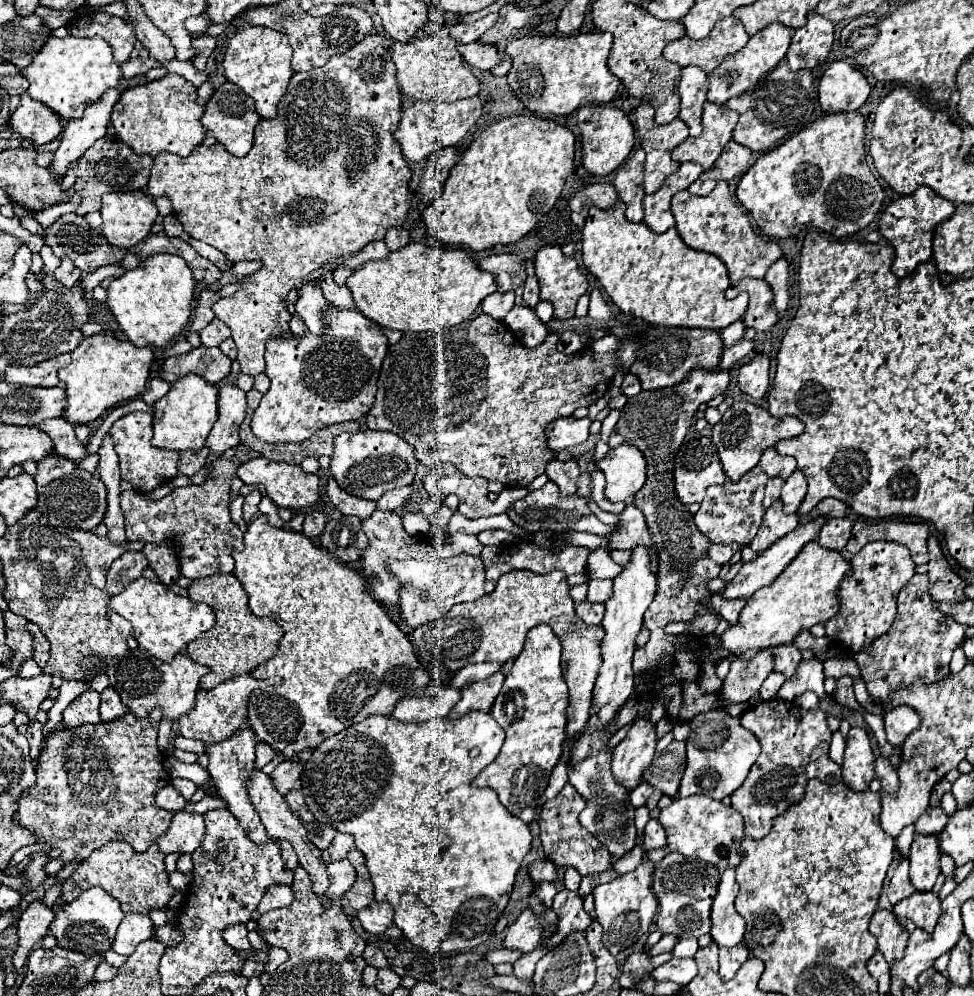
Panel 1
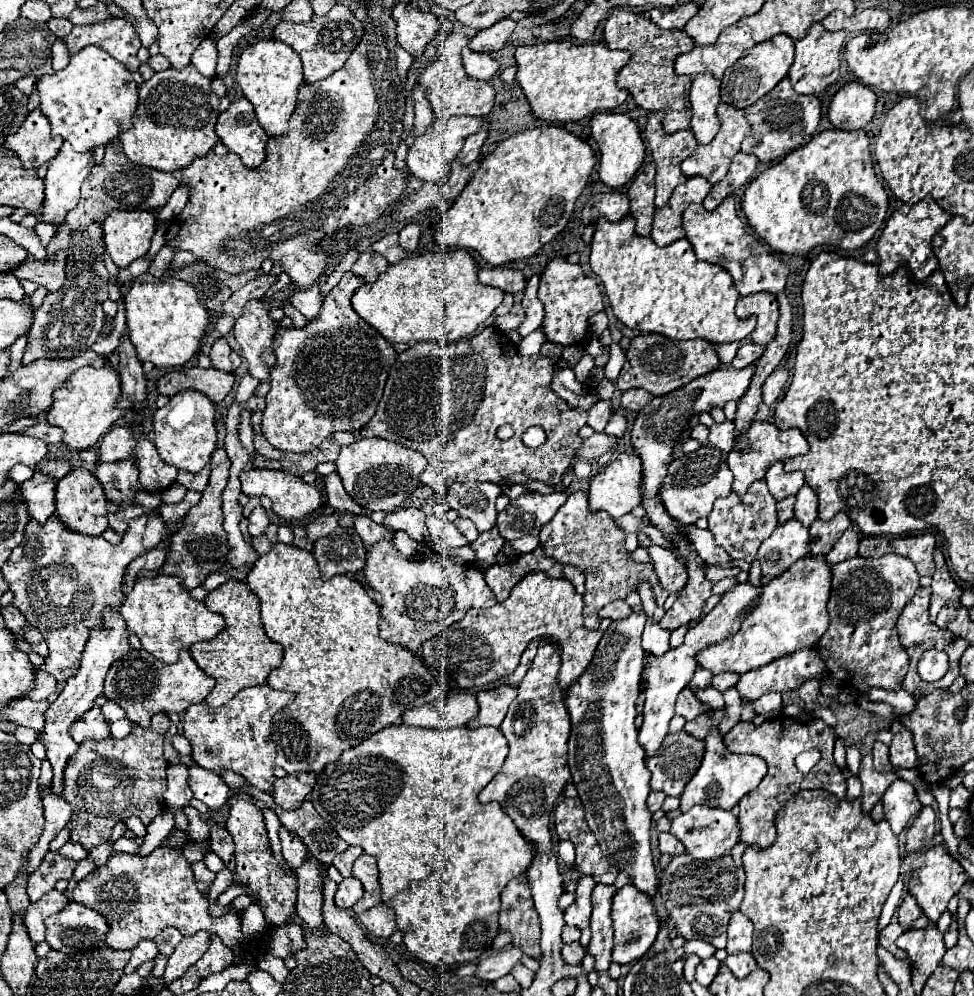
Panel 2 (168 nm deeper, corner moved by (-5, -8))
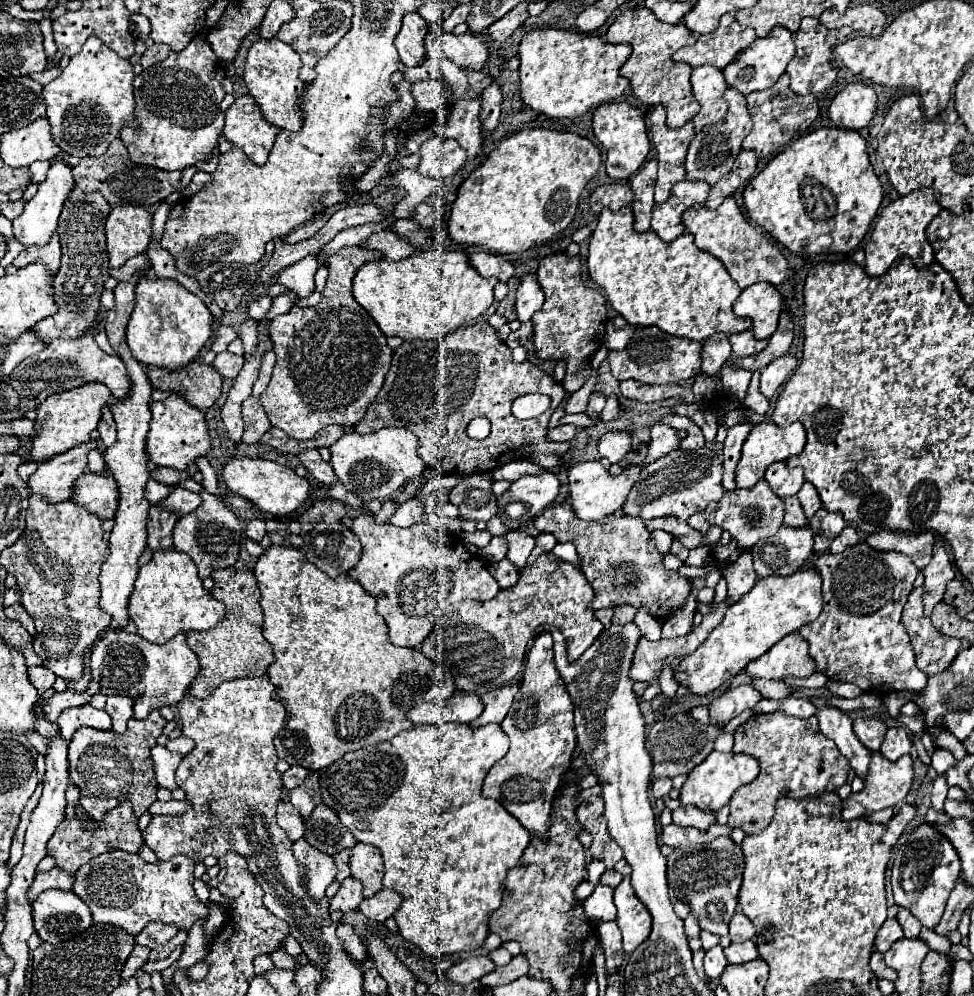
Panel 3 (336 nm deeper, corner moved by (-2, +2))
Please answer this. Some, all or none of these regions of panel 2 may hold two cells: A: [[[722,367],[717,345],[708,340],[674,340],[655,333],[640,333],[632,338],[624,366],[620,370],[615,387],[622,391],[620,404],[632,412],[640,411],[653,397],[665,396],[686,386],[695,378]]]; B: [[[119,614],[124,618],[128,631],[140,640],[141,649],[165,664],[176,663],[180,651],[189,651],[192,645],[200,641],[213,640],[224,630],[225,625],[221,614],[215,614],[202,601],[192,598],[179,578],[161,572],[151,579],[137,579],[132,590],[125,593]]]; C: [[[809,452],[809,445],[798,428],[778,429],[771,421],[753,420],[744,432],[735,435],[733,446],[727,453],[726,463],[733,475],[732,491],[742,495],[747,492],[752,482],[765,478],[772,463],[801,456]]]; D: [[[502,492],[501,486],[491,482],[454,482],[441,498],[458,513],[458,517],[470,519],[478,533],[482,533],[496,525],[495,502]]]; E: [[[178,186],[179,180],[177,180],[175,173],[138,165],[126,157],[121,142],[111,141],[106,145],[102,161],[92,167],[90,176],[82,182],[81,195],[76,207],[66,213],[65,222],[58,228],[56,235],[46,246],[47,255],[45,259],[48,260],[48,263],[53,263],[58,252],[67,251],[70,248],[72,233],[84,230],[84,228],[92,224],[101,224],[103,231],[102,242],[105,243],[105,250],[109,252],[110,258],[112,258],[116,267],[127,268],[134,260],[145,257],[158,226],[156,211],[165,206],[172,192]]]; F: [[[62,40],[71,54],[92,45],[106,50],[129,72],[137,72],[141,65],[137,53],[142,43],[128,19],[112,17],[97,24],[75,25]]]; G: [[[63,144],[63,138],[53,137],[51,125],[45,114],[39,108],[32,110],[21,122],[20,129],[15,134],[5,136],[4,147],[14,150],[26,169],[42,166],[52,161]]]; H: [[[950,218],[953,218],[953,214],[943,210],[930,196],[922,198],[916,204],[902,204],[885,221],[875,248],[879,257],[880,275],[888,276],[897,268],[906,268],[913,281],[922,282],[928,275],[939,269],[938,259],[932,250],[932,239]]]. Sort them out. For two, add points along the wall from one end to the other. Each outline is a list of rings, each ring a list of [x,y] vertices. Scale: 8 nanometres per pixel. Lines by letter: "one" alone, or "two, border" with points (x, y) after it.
A: two, border (622, 392), (625, 389), (639, 387), (647, 390), (653, 396)
B: one
C: one
D: one
E: two, border (155, 212), (146, 209), (114, 209), (101, 224)
F: one
G: one
H: one

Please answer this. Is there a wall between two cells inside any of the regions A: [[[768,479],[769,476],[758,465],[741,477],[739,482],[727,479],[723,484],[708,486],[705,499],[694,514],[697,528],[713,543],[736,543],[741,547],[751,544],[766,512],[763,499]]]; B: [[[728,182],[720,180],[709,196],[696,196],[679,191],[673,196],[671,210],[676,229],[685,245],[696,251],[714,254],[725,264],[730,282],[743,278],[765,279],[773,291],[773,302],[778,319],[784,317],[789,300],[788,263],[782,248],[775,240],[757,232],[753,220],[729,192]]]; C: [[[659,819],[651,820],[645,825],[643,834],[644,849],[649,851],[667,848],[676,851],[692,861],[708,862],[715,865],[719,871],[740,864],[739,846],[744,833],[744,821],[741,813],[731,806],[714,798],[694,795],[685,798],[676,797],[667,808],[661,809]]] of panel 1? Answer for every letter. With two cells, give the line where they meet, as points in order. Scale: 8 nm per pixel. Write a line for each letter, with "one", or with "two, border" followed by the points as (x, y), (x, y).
A: one
B: two, border (783, 258), (781, 257), (766, 271), (764, 278)
C: two, border (659, 819), (658, 822), (666, 834), (667, 847)

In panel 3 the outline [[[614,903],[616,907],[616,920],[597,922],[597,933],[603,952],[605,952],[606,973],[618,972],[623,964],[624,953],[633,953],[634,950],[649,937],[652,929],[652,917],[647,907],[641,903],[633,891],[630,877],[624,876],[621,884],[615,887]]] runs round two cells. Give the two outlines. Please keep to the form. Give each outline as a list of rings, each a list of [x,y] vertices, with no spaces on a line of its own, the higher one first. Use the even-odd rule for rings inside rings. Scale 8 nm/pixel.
[[[624,876],[615,887],[616,921],[621,929],[624,953],[634,950],[649,937],[652,917],[633,891],[630,877]]]
[[[616,920],[597,922],[596,925],[601,948],[605,952],[606,973],[609,975],[618,972],[618,968],[624,961],[621,929]]]

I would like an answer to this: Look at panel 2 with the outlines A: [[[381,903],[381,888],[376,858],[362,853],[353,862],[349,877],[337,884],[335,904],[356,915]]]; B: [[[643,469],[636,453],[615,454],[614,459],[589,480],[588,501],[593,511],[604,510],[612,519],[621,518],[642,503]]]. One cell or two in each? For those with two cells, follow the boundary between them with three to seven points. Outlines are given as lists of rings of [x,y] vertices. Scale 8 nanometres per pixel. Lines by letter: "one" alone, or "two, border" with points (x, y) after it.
A: two, border (351, 876), (361, 883), (363, 889), (361, 897), (351, 909)
B: one

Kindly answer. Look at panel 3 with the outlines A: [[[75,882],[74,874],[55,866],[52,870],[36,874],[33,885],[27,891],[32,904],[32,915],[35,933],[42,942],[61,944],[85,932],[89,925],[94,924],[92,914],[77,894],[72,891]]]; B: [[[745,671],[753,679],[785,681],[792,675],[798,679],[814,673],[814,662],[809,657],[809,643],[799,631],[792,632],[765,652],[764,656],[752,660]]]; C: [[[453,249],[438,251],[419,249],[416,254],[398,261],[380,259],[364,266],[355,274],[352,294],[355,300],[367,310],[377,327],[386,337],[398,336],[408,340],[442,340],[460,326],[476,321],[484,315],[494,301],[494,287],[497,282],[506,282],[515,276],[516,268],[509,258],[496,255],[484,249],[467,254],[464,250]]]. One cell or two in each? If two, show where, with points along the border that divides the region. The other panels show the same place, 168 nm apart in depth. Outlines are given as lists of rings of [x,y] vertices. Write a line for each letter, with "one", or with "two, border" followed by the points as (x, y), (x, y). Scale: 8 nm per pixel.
A: two, border (71, 890), (59, 889), (57, 887), (45, 889), (31, 901)
B: one
C: two, border (468, 255), (468, 263), (476, 271), (484, 277), (495, 276), (500, 281)

